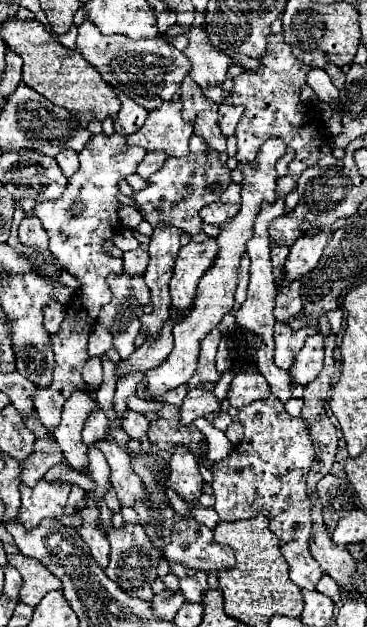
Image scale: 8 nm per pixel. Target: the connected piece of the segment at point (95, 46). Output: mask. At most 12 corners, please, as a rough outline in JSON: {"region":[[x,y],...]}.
{"region":[[84,20],[78,52],[110,86],[156,110],[190,74],[162,36],[104,36]]}

